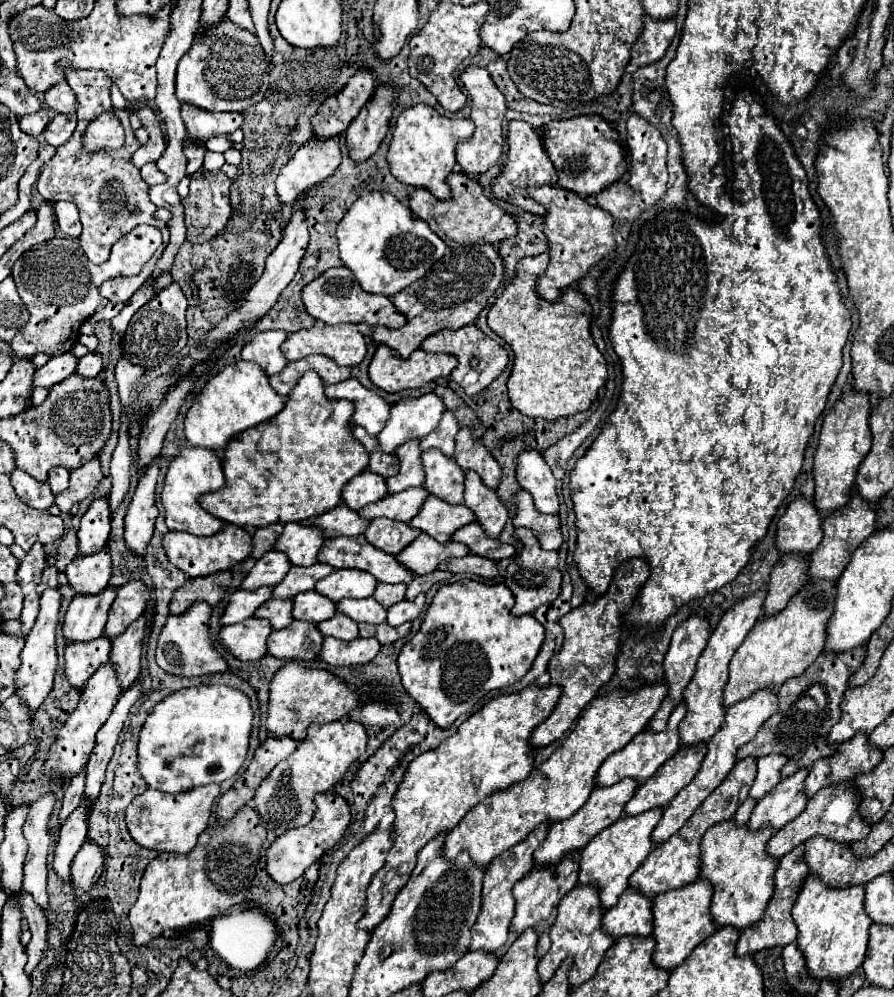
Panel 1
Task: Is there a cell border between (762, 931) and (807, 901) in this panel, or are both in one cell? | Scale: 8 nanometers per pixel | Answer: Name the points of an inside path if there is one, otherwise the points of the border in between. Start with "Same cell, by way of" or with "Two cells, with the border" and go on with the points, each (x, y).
Two cells, with the border (797, 942), (797, 927), (794, 919), (792, 919), (791, 910), (806, 877), (810, 873)

